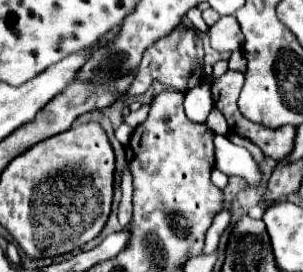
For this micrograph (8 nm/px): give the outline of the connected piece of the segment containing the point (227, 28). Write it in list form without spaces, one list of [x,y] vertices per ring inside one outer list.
[[[222,16],[210,28],[210,42],[212,42],[212,48],[218,52],[240,50],[244,44],[244,34],[240,32],[238,20],[234,16]]]

